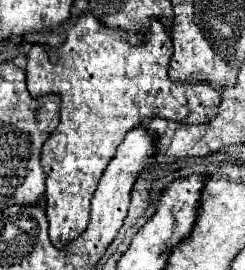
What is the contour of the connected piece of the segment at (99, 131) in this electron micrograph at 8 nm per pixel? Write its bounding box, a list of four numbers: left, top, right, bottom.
[27,16,221,248]

